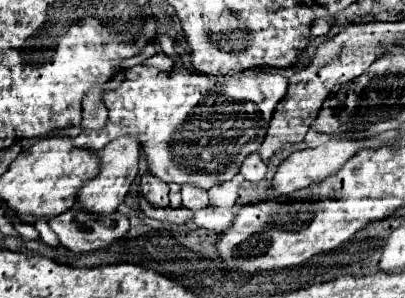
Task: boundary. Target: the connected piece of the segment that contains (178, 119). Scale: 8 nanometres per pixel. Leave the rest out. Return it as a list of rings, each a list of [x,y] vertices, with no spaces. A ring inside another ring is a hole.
[[[148,66],[128,68],[120,88],[106,90],[104,94],[104,104],[108,108],[106,126],[102,130],[84,130],[74,138],[74,146],[102,150],[116,136],[134,134],[148,158],[148,170],[168,184],[196,184],[208,190],[218,182],[232,180],[238,174],[238,164],[260,148],[274,106],[286,96],[288,80],[268,68],[250,68],[232,84],[178,94],[184,80],[186,84],[196,84],[196,76],[190,76],[188,70],[174,68],[166,74]],[[208,92],[216,96],[214,102],[212,98],[208,102]],[[210,130],[220,130],[220,138],[212,136]]]

